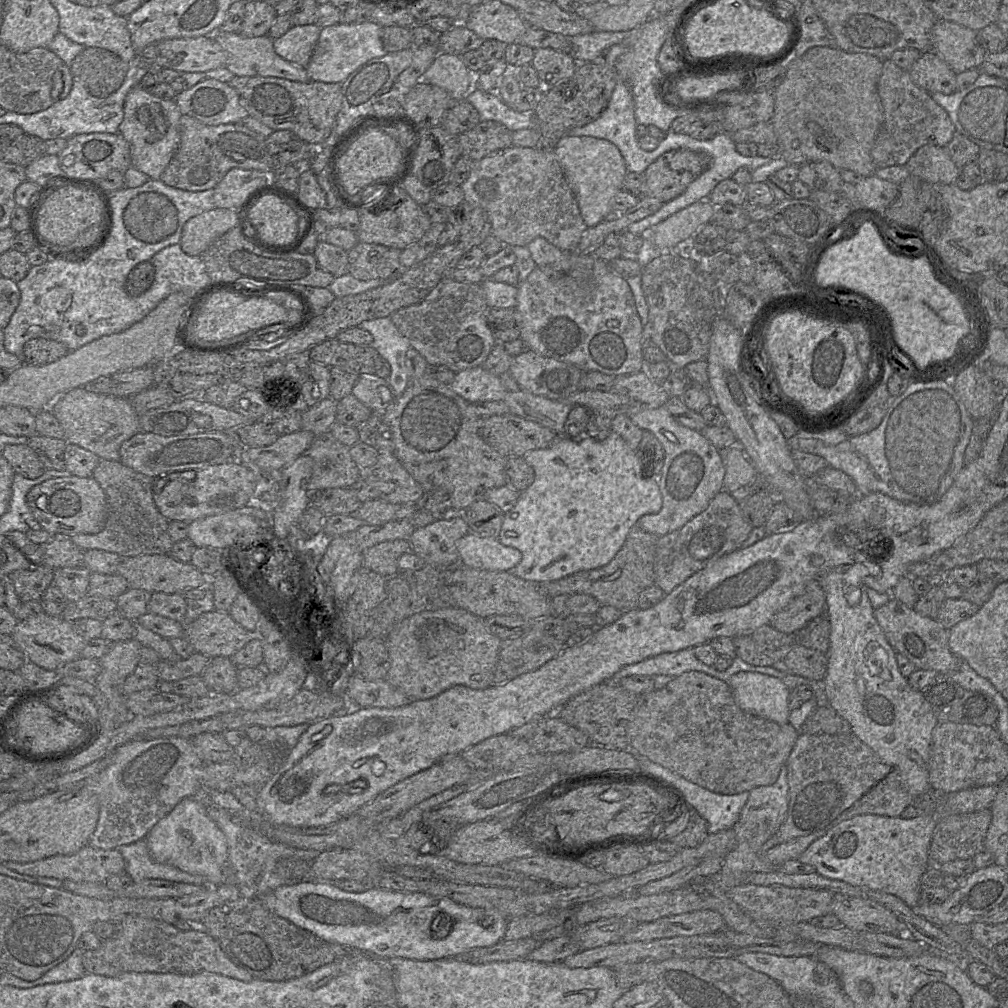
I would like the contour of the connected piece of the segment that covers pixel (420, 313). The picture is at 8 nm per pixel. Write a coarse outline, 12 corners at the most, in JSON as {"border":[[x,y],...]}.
{"border":[[443,278],[390,318],[429,367],[497,343],[481,283]]}

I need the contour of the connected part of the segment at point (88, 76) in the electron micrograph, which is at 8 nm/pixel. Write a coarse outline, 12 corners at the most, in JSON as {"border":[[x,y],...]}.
{"border":[[85,47],[69,65],[73,79],[97,98],[123,84],[130,64]]}

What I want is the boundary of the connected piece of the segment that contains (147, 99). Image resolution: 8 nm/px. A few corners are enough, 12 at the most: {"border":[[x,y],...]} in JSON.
{"border":[[137,85],[119,133],[132,167],[160,180],[180,145],[175,100]]}

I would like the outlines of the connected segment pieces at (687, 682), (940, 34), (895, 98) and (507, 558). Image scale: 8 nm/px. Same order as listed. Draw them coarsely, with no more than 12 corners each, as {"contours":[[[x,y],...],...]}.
{"contours":[[[698,671],[639,695],[629,746],[712,792],[774,784],[799,737]],[[942,19],[931,50],[957,74],[980,68],[988,54],[977,31]],[[890,58],[878,81],[876,169],[946,147],[947,112]],[[468,533],[457,541],[459,563],[510,571],[519,550]]]}

